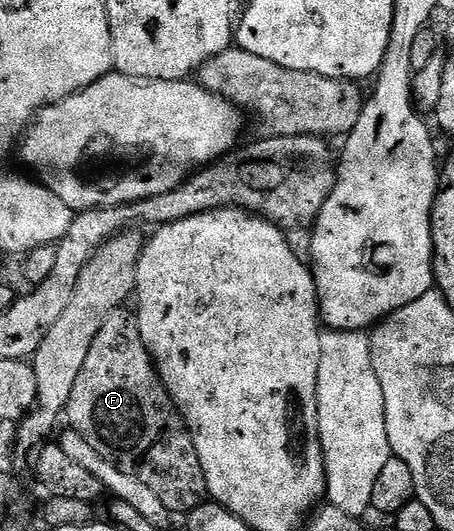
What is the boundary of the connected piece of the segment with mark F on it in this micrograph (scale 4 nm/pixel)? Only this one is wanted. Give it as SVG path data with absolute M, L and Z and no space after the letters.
M125 307L109 315L106 323L102 323L102 331L94 335L94 344L90 346L90 355L86 355L86 364L74 382L74 391L70 391L66 421L71 428L102 459L114 463L118 471L126 471L126 475L134 475L146 487L151 487L166 503L168 512L173 515L186 515L194 507L203 505L209 500L206 487L206 475L202 475L202 463L198 463L198 451L194 451L194 439L184 422L184 416L166 391L162 379L152 362L152 356L146 351L146 343L142 343L140 318L131 308Z

